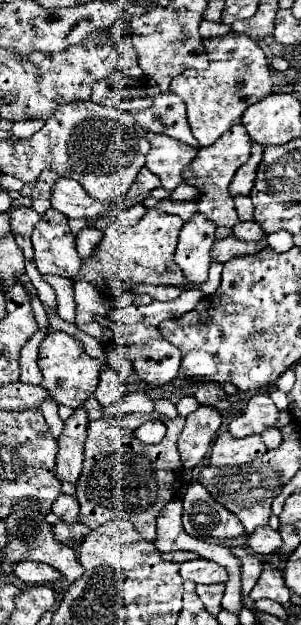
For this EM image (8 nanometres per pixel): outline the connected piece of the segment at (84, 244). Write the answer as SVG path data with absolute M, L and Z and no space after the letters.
M83 228L79 234L77 234L77 250L79 250L79 256L81 258L91 258L97 244L101 242L103 234L97 230L97 228Z

